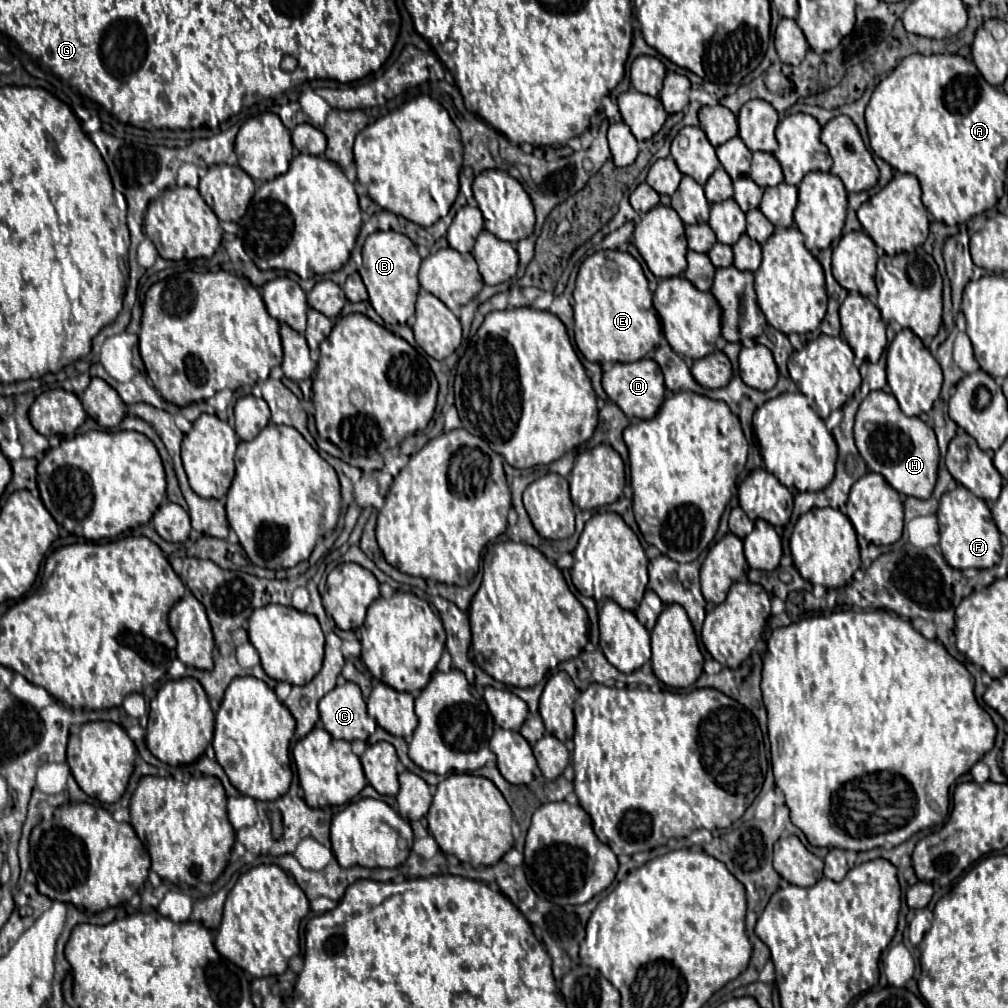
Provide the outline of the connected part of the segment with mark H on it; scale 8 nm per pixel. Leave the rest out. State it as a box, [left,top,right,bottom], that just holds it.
[854,390,940,500]

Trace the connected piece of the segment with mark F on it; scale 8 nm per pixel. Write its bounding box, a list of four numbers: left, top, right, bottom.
[938,486,1002,570]

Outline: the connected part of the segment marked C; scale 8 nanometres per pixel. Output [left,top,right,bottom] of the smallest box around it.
[318,682,376,740]

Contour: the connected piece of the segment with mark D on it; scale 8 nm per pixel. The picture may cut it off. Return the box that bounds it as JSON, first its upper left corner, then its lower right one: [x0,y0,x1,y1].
[602,358,666,418]

